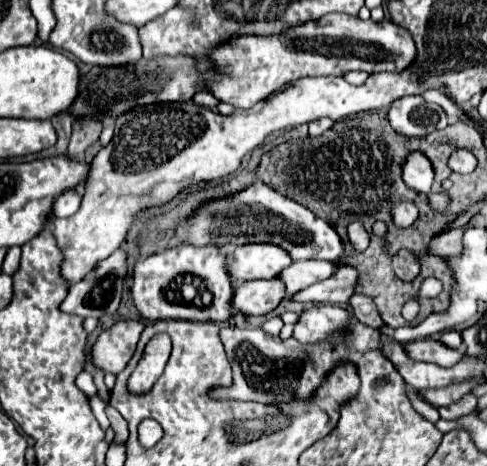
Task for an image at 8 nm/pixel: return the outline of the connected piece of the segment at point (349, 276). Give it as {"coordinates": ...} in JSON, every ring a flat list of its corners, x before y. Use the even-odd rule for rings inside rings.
{"coordinates":[[351,266,337,268,337,272,317,284,303,288,301,292,293,294,293,302,313,302,313,304,337,304,343,306,353,296,353,288,357,282,357,270]]}

